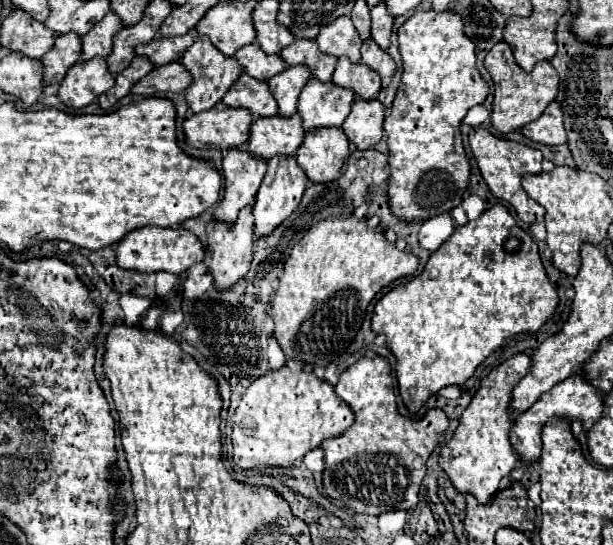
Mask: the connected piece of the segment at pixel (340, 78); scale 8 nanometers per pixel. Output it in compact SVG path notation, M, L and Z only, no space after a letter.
M339 59L333 73L333 83L353 89L359 99L373 99L381 89L381 77L375 71L369 71L363 63L349 63L349 59Z

